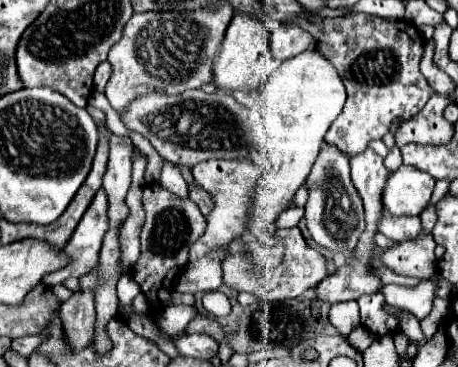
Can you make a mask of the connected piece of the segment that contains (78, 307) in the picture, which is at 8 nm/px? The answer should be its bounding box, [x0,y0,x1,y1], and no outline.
[60,269,100,349]

